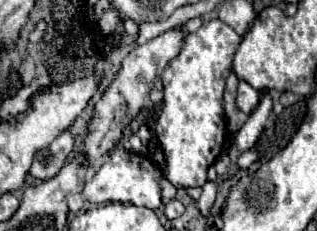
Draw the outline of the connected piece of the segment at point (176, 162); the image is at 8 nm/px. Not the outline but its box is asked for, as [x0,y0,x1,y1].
[154,18,242,188]

